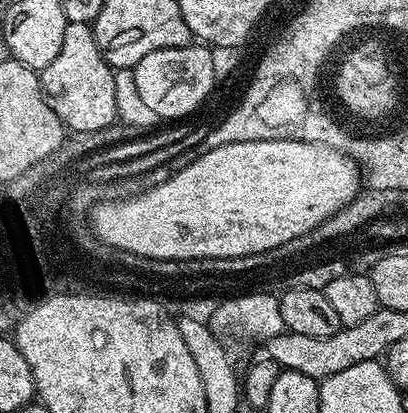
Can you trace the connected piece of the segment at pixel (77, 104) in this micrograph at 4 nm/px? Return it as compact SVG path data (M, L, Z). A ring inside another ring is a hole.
M73 22L67 25L65 39L61 41L61 51L57 58L49 62L39 72L39 84L43 88L43 96L49 102L53 114L62 122L64 129L75 131L100 130L116 123L115 115L115 95L113 94L113 82L115 74L111 65L107 64L101 54L101 50L95 41L95 30L91 24Z

